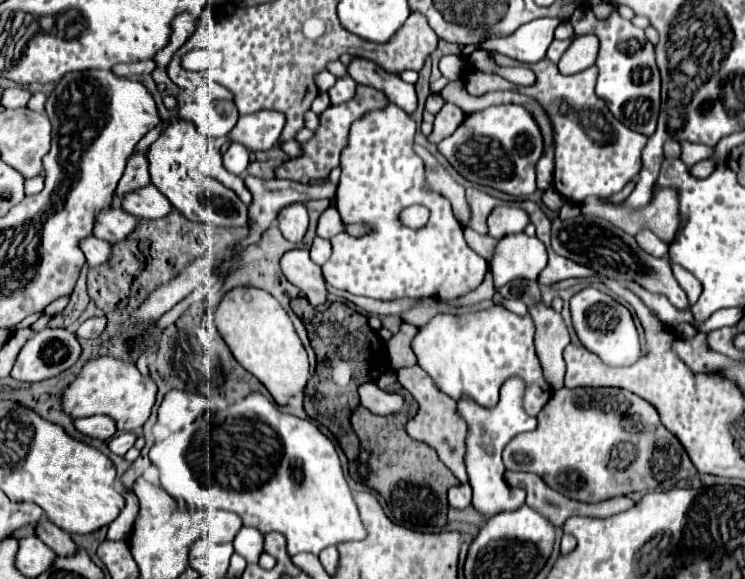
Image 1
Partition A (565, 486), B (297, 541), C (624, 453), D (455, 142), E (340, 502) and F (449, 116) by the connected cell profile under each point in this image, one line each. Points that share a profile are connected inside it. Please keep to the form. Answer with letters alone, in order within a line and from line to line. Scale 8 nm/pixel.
A C
B E
D
F

